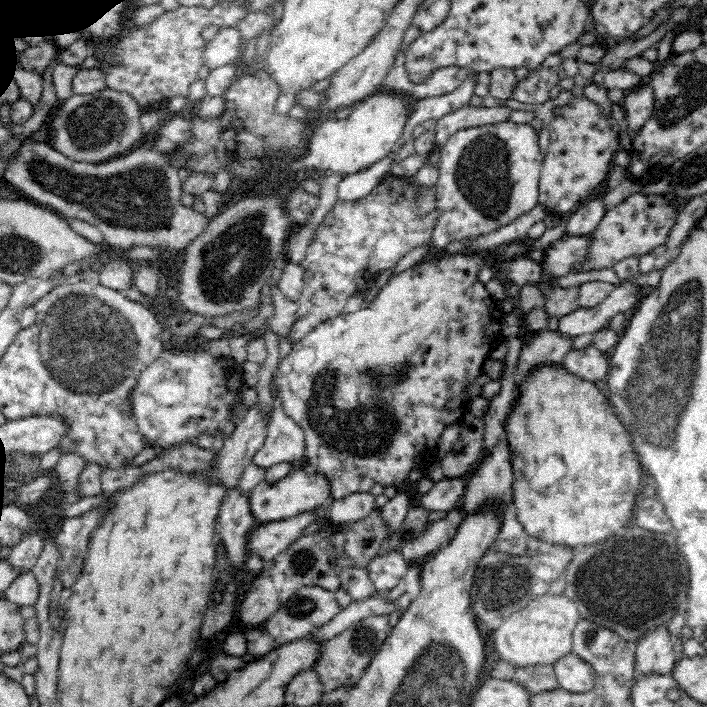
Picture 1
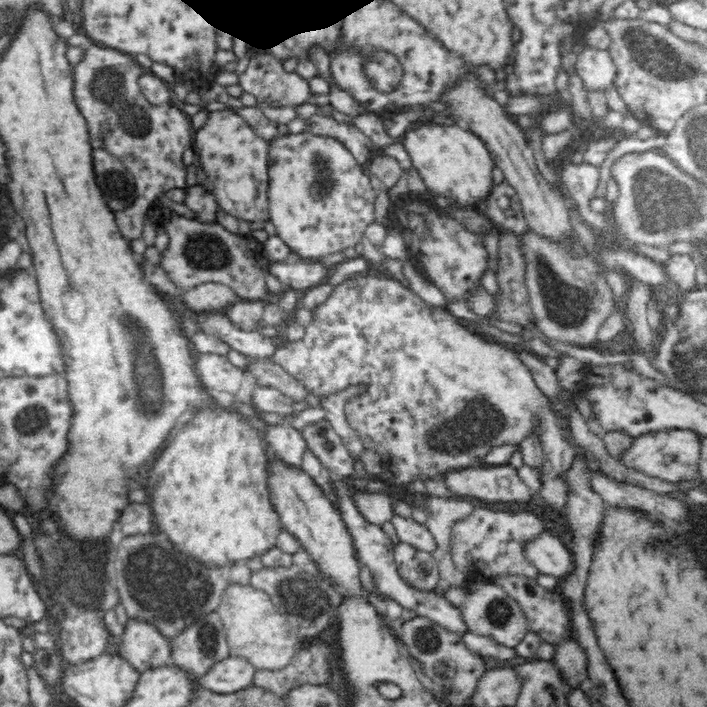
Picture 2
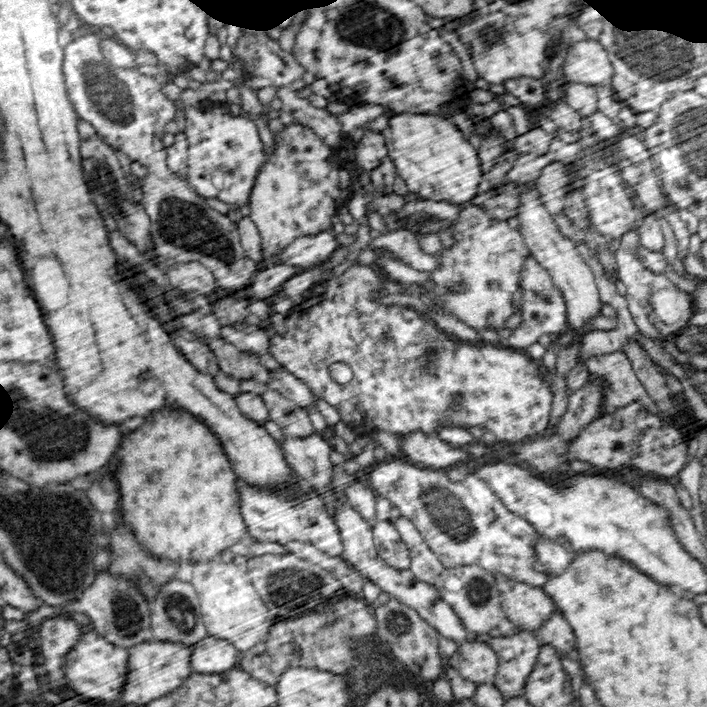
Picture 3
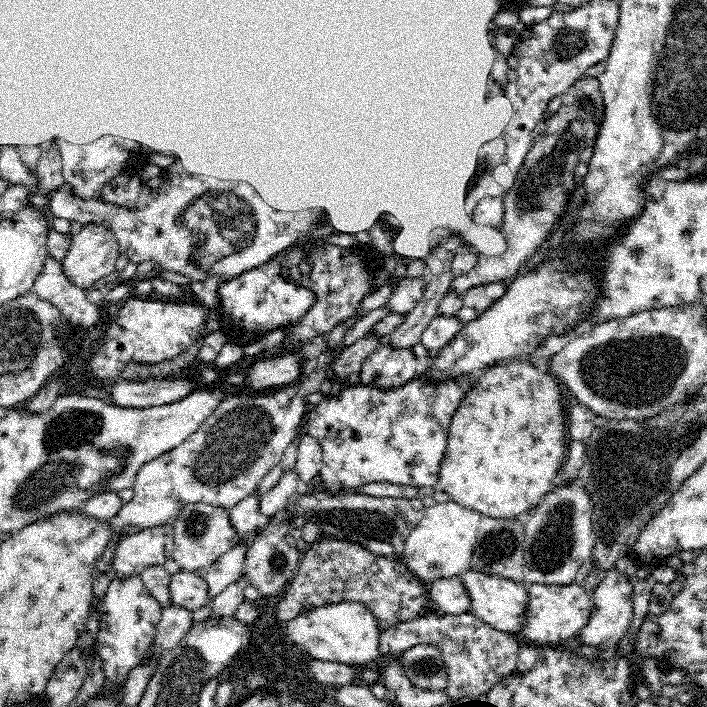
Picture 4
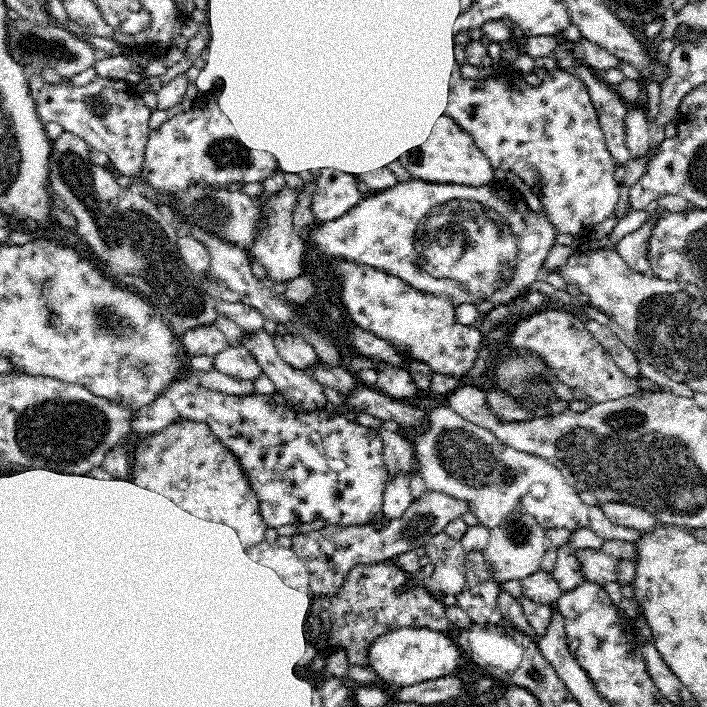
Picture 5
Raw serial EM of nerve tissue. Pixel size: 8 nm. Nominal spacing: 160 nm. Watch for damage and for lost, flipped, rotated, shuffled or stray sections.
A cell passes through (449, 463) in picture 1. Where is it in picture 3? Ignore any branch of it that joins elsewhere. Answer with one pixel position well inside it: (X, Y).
(295, 421)

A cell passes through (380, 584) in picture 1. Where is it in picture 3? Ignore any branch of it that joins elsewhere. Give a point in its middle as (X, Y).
(391, 549)

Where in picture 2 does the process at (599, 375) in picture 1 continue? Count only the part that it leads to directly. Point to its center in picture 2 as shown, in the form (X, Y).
(216, 372)

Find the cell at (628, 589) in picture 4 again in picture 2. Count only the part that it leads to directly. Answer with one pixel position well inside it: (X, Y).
(84, 639)

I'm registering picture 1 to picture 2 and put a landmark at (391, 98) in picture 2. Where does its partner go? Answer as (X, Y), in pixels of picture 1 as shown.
(409, 94)

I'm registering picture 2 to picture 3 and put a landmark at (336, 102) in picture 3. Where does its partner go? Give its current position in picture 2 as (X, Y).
(359, 122)

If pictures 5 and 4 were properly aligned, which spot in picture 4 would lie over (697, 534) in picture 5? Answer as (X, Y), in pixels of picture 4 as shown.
(13, 545)

